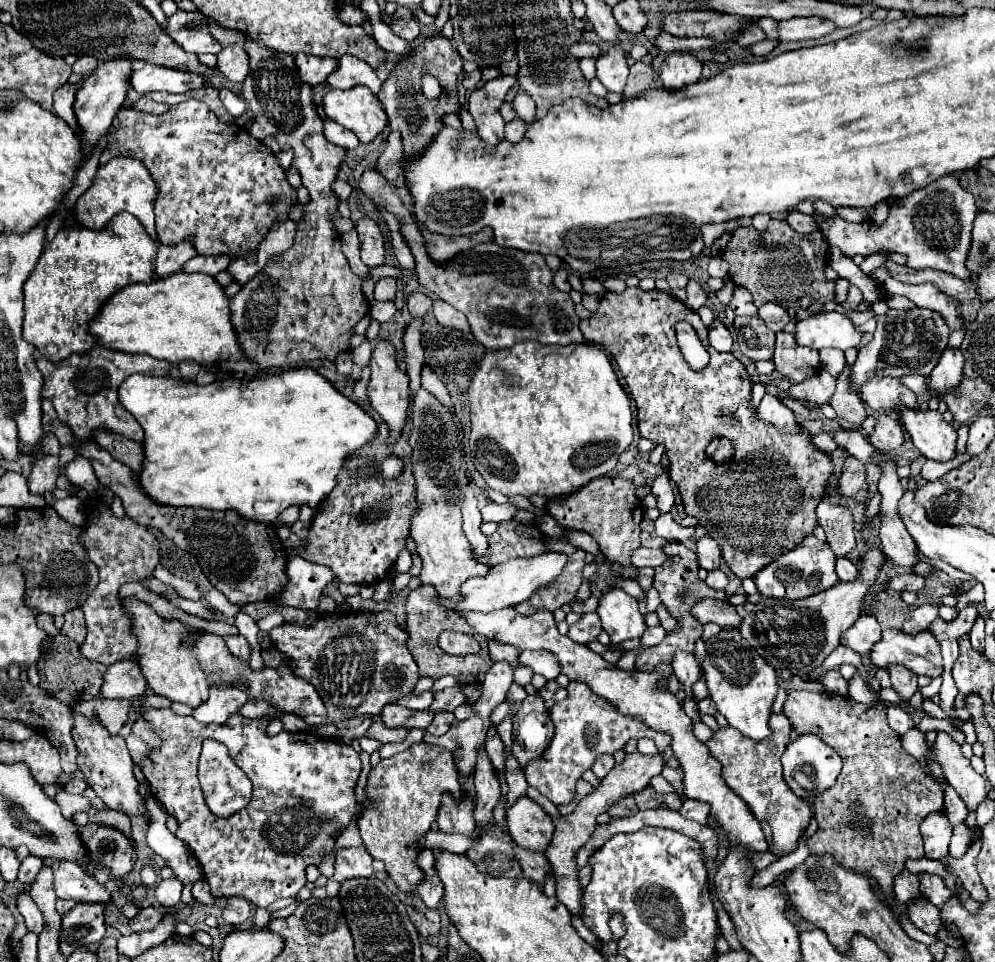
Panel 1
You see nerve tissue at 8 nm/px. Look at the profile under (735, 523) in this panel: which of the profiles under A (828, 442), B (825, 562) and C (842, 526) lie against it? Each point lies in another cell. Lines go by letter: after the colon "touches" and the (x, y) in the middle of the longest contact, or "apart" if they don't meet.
A: touches (819, 448)
B: touches (783, 553)
C: touches (815, 511)

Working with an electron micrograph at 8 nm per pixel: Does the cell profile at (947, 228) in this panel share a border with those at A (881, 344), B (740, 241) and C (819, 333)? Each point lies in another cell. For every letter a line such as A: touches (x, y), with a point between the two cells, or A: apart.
A: apart
B: touches (823, 237)
C: apart

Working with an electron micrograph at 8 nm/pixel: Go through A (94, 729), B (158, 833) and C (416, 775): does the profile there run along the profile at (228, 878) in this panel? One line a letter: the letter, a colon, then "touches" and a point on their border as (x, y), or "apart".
A: touches (129, 753)
B: touches (193, 854)
C: touches (360, 812)

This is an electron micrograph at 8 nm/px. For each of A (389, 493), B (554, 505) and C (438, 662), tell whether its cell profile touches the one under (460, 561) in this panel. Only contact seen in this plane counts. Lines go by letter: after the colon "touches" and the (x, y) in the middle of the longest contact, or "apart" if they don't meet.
A: touches (412, 475)
B: apart
C: touches (431, 586)

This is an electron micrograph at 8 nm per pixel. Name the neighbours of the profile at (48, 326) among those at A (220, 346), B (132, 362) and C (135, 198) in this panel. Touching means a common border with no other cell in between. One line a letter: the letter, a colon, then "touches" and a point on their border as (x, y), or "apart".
A: touches (105, 302)
B: touches (68, 356)
C: touches (117, 214)

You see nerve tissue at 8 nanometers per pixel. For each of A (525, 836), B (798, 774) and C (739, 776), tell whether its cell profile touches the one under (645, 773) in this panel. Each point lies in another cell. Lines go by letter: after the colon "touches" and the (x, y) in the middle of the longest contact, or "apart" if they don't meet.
A: touches (551, 836)
B: apart
C: apart

